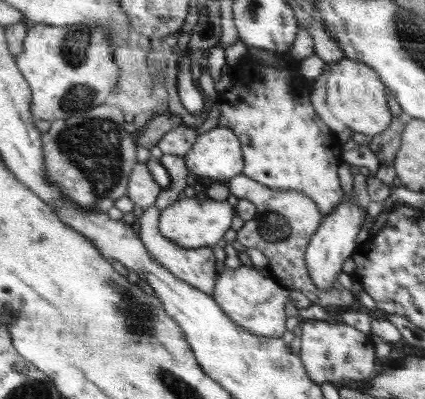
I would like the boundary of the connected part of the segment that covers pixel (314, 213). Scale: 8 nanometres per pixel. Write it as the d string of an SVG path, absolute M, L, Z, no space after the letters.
M238 174L233 178L224 179L230 194L238 199L245 199L256 206L256 212L251 220L245 222L241 230L237 232L237 239L246 249L257 248L268 258L271 276L286 286L288 289L299 290L311 301L311 304L319 306L348 306L353 305L353 292L348 291L337 282L331 290L319 290L311 274L307 274L303 256L305 248L308 248L310 240L322 224L323 214L321 209L309 195L298 190L279 190L265 186L245 174Z

